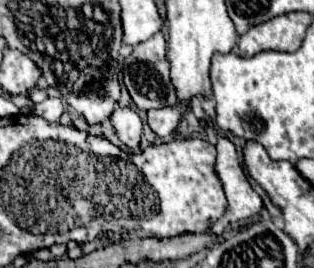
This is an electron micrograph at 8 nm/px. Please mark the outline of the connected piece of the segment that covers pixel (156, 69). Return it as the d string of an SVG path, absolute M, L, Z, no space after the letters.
M156 33L152 39L136 45L132 55L124 59L124 85L128 87L132 101L144 111L174 107L178 103L176 89L170 81L170 63L166 59L166 41L162 33Z

